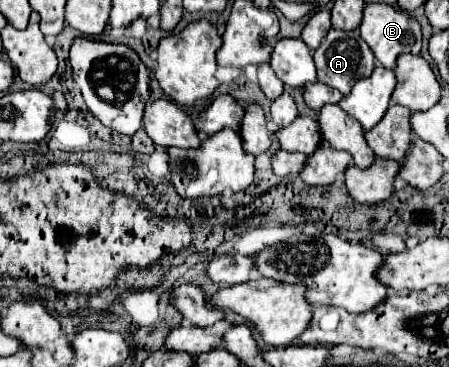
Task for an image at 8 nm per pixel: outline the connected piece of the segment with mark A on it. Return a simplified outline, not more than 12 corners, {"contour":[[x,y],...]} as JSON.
{"contour":[[330,29],[314,51],[318,81],[348,95],[370,77],[370,47]]}

